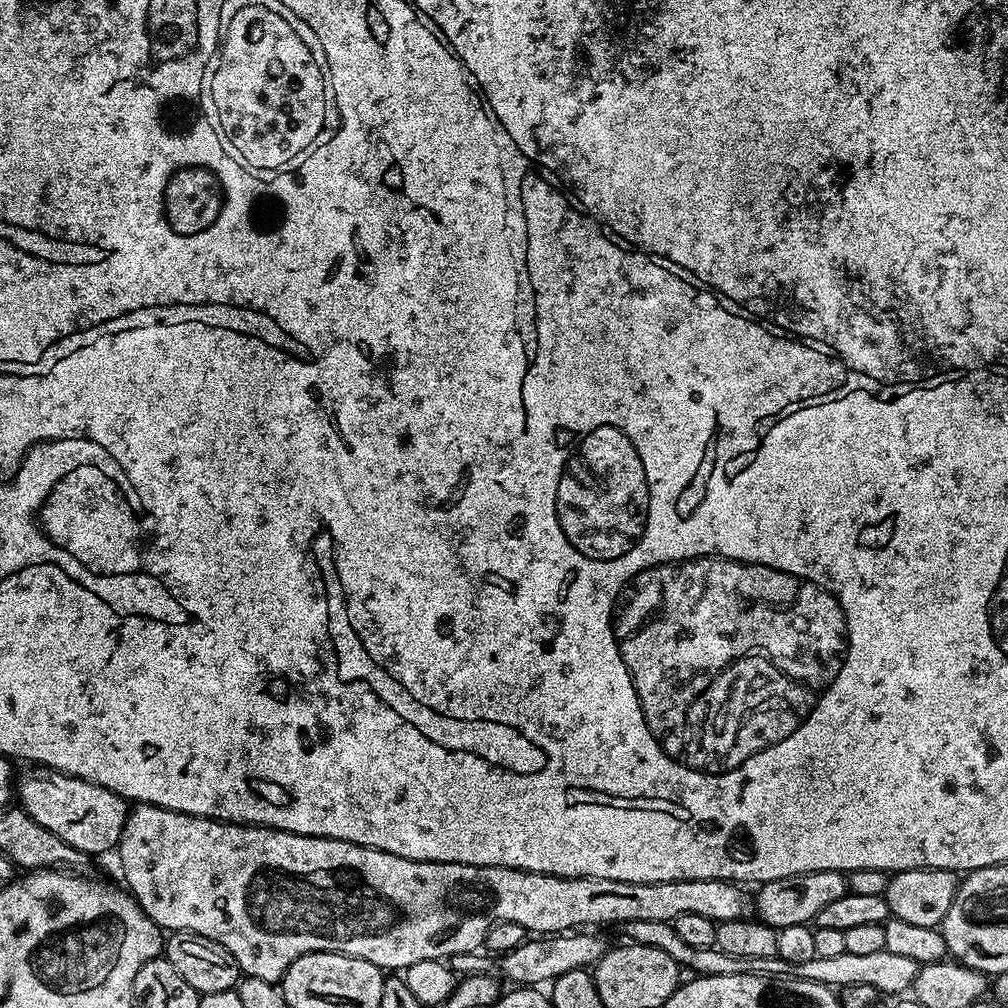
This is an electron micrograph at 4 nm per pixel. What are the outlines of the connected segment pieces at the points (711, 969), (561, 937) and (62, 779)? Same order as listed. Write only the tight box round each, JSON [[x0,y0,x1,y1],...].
[[622,922,920,998],[499,930,610,986],[14,766,130,854]]

